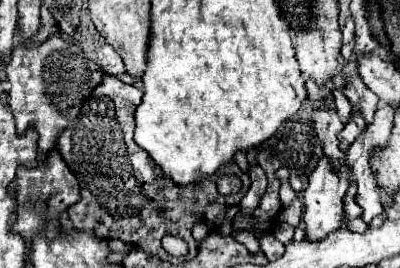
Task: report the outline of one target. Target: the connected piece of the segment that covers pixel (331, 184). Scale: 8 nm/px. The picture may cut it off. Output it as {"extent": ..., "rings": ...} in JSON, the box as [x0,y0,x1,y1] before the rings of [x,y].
{"extent":[302,158,350,242],"rings":[[[320,158],[316,168],[312,170],[308,178],[308,188],[304,190],[302,202],[304,202],[304,224],[306,224],[306,240],[318,242],[322,240],[328,232],[334,232],[342,226],[342,216],[344,216],[344,194],[350,186],[350,166],[342,166],[342,174],[334,174],[334,166],[330,166],[328,158]]]}

